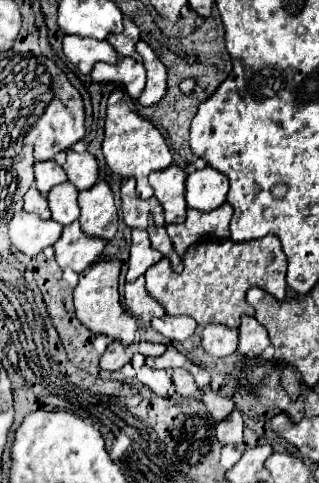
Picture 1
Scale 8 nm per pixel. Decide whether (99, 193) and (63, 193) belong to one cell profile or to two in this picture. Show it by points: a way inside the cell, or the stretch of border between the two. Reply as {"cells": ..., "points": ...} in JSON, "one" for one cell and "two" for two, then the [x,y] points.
{"cells":"two","points":[[78,220],[81,212],[77,201],[79,191]]}

